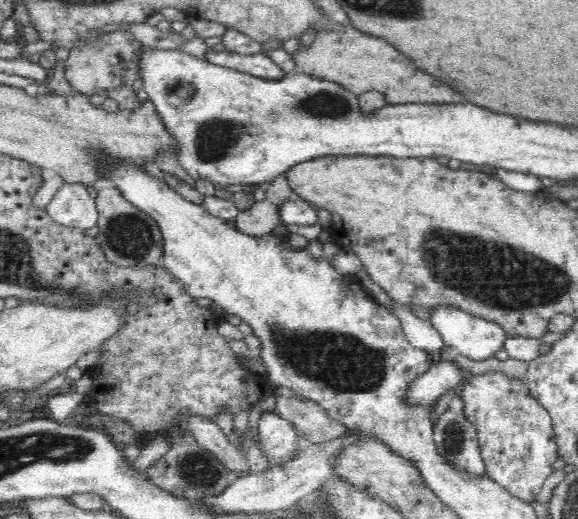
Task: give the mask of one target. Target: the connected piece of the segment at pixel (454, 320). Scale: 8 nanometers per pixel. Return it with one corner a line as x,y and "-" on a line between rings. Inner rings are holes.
440,304
428,307
428,312
429,323
441,334
443,345
459,349
460,355
471,361
483,361
483,359
494,357
495,351
503,347
505,337
508,336
505,330
495,322
472,316
455,306

